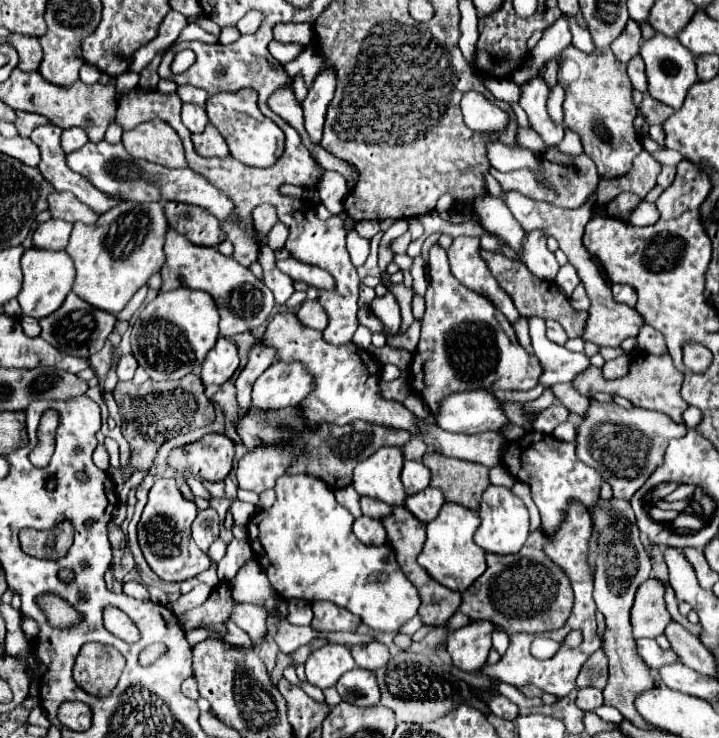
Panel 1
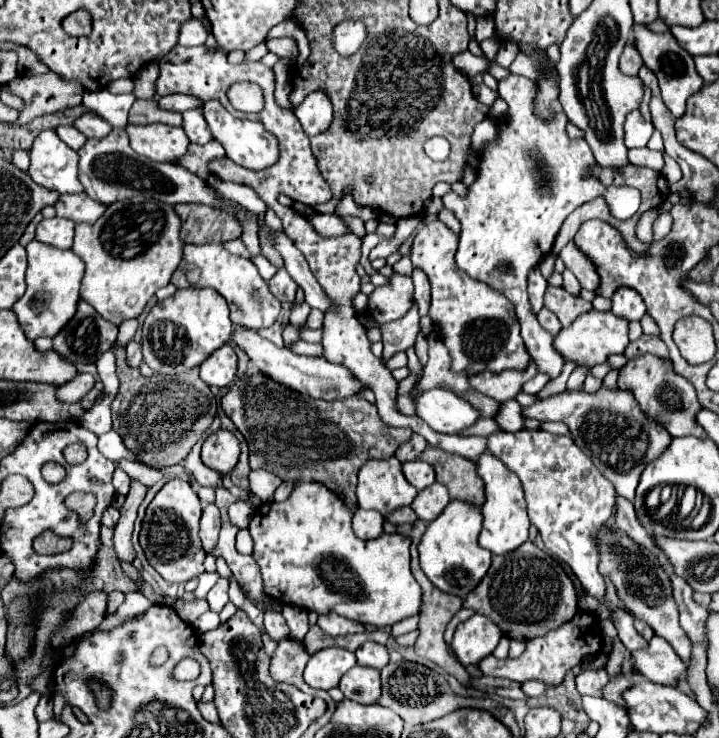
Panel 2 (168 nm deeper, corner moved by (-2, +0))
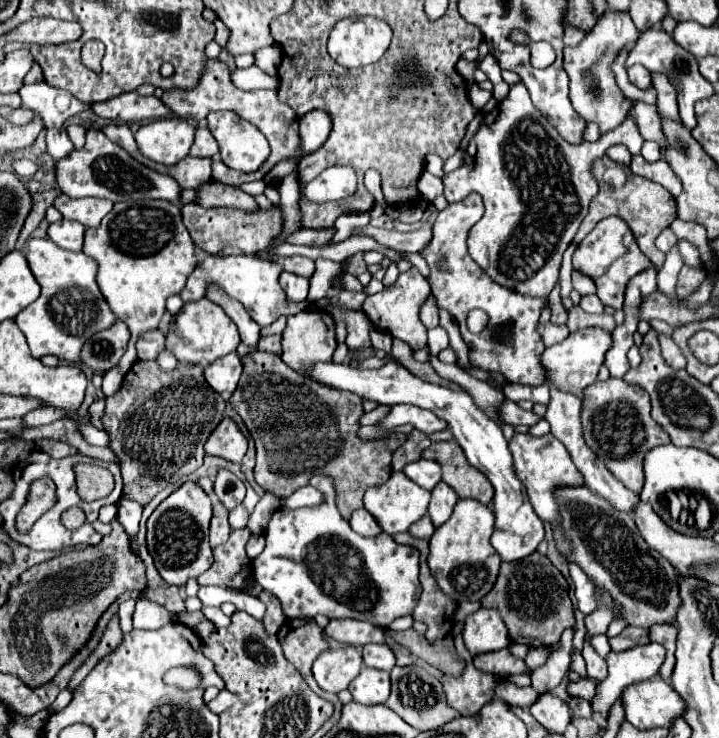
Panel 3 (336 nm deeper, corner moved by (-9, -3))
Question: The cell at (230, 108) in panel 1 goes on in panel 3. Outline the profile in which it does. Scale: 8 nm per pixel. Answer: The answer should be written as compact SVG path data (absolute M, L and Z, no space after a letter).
M231 111L209 113L207 129L219 143L221 161L231 169L251 173L269 157L265 135Z

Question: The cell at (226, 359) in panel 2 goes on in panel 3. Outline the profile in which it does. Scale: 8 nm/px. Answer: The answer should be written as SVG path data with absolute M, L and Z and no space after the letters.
M229 353L205 367L205 379L217 393L223 393L223 391L233 393L239 383L241 371L243 367L237 353Z

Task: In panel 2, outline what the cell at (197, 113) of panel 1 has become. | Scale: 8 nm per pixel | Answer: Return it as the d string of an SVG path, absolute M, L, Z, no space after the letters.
M188 110L188 112L184 112L182 116L184 116L182 128L186 130L190 142L206 144L206 142L212 138L212 134L210 134L210 130L208 130L208 124L206 124L206 120L204 120L202 110Z

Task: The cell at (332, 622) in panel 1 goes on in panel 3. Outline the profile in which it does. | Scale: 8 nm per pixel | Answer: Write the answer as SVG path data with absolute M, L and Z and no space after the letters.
M333 619L325 627L325 633L351 647L363 647L367 643L383 643L383 629L375 627L367 621L357 621L357 619Z

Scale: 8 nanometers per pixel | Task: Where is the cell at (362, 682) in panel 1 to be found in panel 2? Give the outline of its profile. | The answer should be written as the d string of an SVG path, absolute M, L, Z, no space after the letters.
M354 666L342 676L338 688L354 702L376 704L380 698L380 670Z

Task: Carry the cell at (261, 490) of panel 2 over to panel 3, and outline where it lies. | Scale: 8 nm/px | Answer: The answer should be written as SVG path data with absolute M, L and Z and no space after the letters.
M265 493L265 495L261 497L261 501L257 503L255 511L253 511L251 517L249 517L249 527L251 527L251 531L253 531L255 535L261 535L261 533L265 531L265 527L267 527L271 515L279 509L279 505L281 505L281 499L277 499L275 495Z

